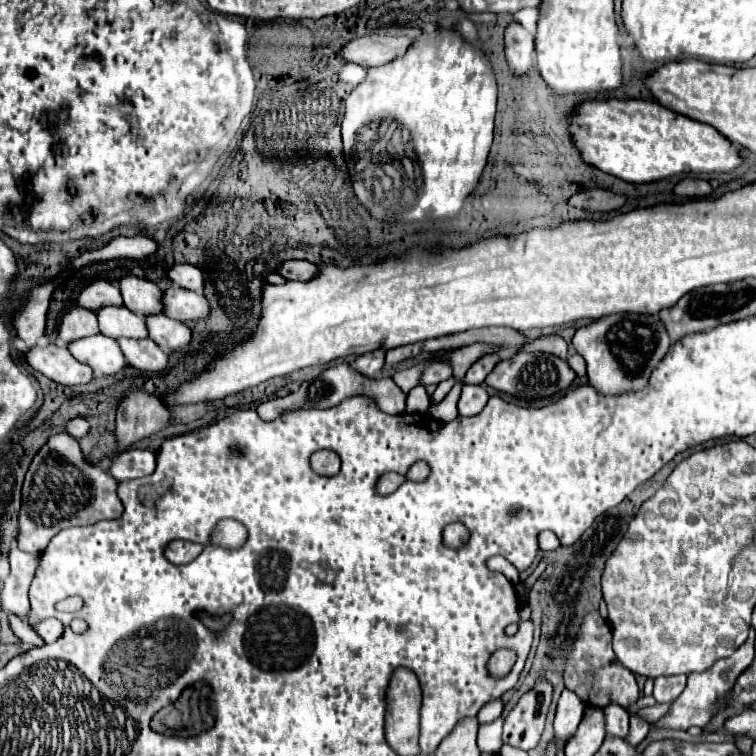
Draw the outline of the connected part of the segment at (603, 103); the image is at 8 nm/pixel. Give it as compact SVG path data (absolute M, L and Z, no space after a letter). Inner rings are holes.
M590 99L584 101L570 121L568 133L580 151L584 163L596 169L620 177L630 183L650 183L672 175L700 175L712 171L732 171L742 165L742 157L730 141L726 141L714 127L696 123L684 115L678 115L656 101L644 99Z

